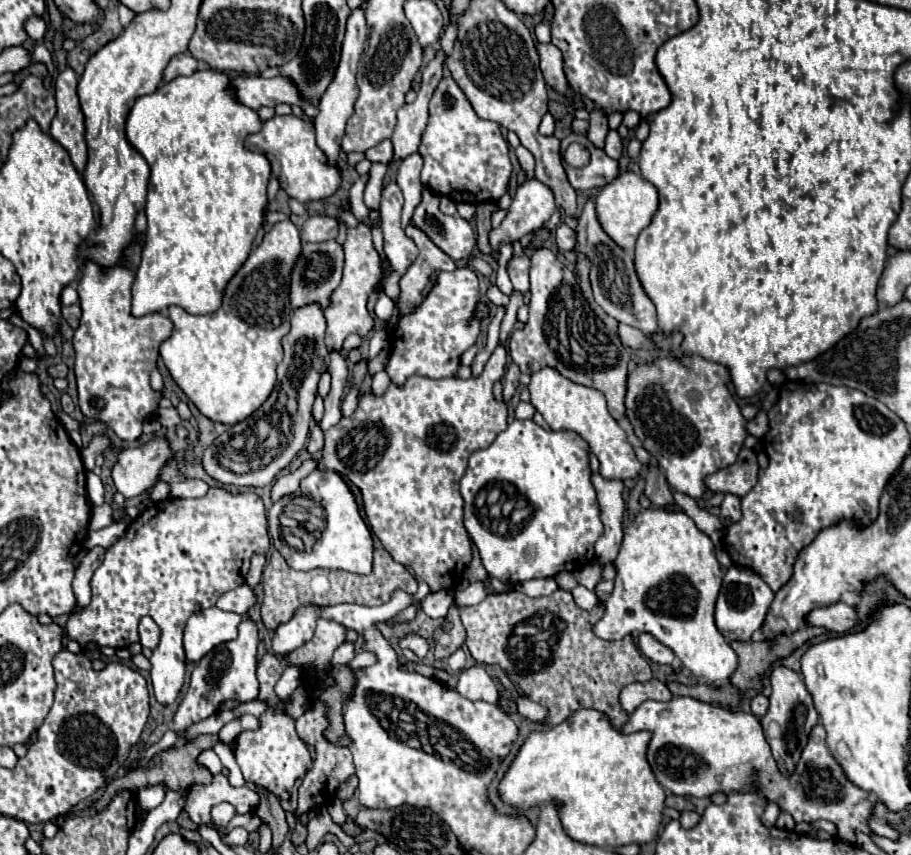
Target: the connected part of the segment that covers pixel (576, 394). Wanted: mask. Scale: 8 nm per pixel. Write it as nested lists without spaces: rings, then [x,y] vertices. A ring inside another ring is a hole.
[[[550,366],[532,374],[528,390],[532,396],[532,406],[544,416],[546,424],[552,430],[574,430],[590,444],[592,452],[600,460],[600,474],[604,478],[624,480],[624,478],[636,478],[640,474],[642,464],[638,462],[632,444],[628,442],[628,434],[610,416],[604,394],[600,390],[576,384]]]

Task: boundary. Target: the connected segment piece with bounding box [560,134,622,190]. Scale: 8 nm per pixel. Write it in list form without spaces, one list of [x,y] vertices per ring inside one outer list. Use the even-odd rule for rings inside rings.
[[[570,134],[562,140],[562,166],[566,170],[566,178],[570,182],[570,186],[574,190],[594,190],[594,188],[602,188],[606,184],[610,184],[622,170],[620,170],[620,164],[618,160],[612,160],[604,154],[604,150],[592,146],[588,142],[586,136],[582,134]],[[572,142],[580,142],[588,148],[590,152],[590,164],[584,166],[584,168],[572,168],[570,164],[566,164],[564,160],[564,152],[566,148],[572,144]]]

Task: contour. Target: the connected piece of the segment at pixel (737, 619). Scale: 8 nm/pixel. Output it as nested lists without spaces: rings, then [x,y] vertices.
[[[730,566],[726,576],[724,576],[722,590],[720,590],[720,596],[716,602],[714,618],[716,618],[718,630],[722,634],[730,634],[742,642],[750,640],[752,634],[762,628],[772,600],[774,600],[772,590],[768,588],[768,584],[758,574],[752,574],[752,570],[742,568],[742,566]]]

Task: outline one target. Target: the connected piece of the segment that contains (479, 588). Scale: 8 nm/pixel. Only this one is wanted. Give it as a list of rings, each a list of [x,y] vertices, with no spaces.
[[[472,582],[466,590],[456,592],[456,602],[460,606],[472,606],[472,604],[480,604],[486,596],[488,596],[488,590],[484,582]]]

